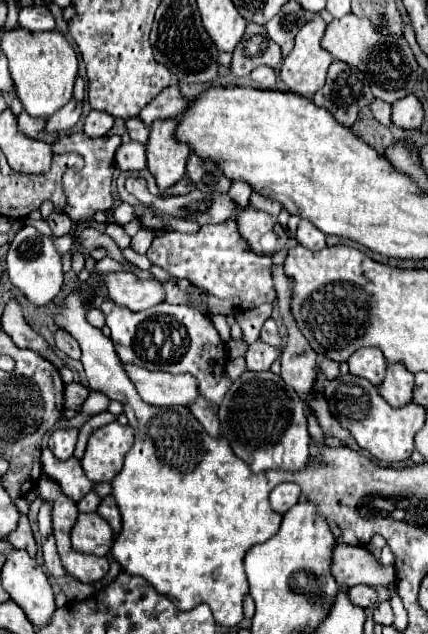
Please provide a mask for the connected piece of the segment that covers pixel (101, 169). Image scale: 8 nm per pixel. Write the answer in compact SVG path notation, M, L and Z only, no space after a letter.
M69 134L63 138L57 138L51 144L51 150L55 154L65 154L65 152L79 152L85 160L85 166L81 172L69 172L63 178L65 184L65 194L67 194L67 204L65 212L73 222L93 222L95 212L99 210L111 210L113 208L113 170L115 170L115 150L119 148L121 138L119 136L103 136L103 138L89 138L87 134Z

